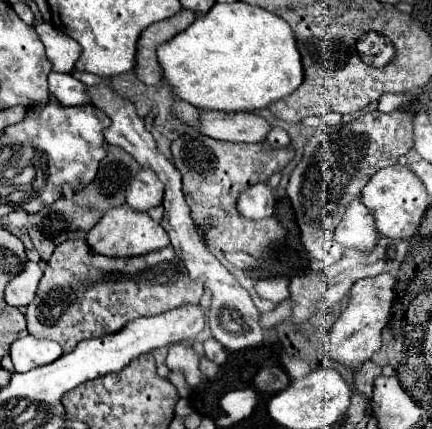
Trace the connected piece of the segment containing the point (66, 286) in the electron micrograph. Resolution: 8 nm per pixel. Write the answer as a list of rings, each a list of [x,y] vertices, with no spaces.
[[[72,239],[58,245],[46,263],[44,277],[40,279],[36,299],[26,307],[28,333],[40,339],[52,339],[62,345],[64,353],[70,353],[80,341],[118,333],[128,321],[138,317],[154,317],[182,305],[198,305],[204,289],[200,281],[192,281],[186,275],[186,267],[174,255],[168,245],[160,251],[152,251],[138,257],[106,257],[94,253],[84,239]]]

